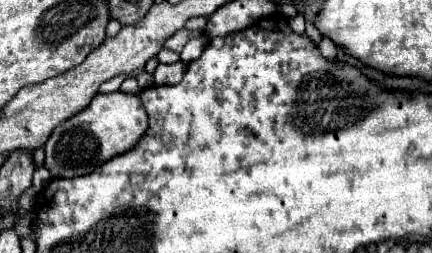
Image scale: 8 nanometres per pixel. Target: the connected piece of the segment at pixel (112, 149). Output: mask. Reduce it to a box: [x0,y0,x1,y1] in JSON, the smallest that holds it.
[44,93,148,177]

